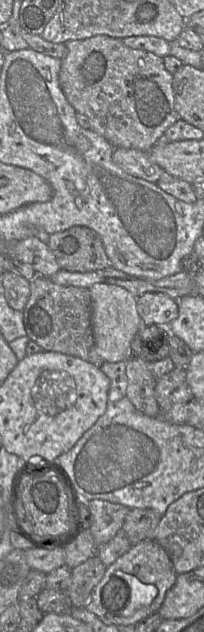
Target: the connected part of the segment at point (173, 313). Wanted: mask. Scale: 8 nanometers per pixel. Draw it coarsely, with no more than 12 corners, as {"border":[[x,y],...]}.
{"border":[[161,292],[137,298],[142,325],[167,327],[178,300]]}

